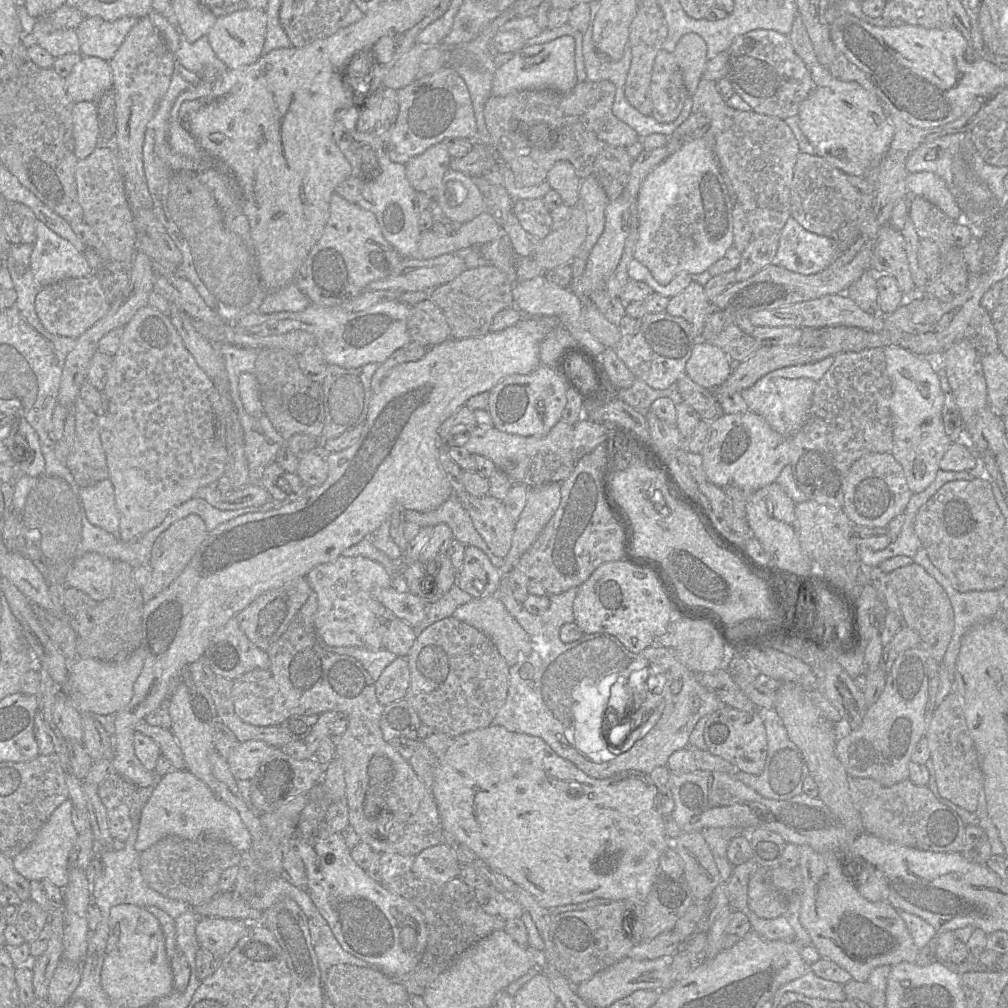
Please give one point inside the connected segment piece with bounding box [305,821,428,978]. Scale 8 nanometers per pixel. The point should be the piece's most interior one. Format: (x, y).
(366, 918)

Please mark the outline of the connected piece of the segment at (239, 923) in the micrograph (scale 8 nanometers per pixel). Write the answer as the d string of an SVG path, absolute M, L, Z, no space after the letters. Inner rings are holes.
M200 918L195 928L195 934L201 947L221 959L237 945L248 925L248 922L241 919Z

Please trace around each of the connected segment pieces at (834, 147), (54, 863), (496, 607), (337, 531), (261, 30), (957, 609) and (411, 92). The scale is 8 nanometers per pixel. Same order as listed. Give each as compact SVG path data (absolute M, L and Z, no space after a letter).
M797 15L789 40L809 69L814 89L801 104L798 117L799 127L809 142L832 166L847 176L865 177L889 148L894 136L894 126L885 114L882 102L875 93L870 93L856 82L845 82L835 78L829 69L820 64L812 41Z
M67 799L50 815L38 831L34 840L19 854L14 856L15 870L28 880L47 879L59 888L65 888L69 881L68 859L78 833L72 822L73 803Z
M497 595L487 598L473 598L470 602L459 606L453 612L452 617L475 627L489 637L509 666L516 664L532 650L529 634L507 611Z
M522 314L521 320L502 331L480 337L449 338L428 348L422 359L397 365L382 383L380 391L373 396L360 437L346 449L326 455L328 475L321 486L309 488L304 496L279 509L243 514L208 533L179 576L152 600L144 603L140 646L146 651L146 657L134 683L130 703L116 714L112 756L114 773L140 788L155 784L155 773L148 771L134 752L135 727L159 707L174 677L187 664L205 655L212 636L232 617L264 592L305 576L317 565L333 561L344 550L368 538L394 511L432 511L452 496L451 485L440 462L441 425L471 397L489 392L507 376L534 371L540 365L540 344L556 325L556 319Z
M246 8L218 17L207 37L218 59L229 69L238 69L256 62L263 54L266 28L265 10Z
M923 547L918 549L912 560L913 563L922 566L926 572L943 587L954 611L954 630L942 661L943 666L949 674L949 679L952 684L952 691L954 691L956 660L958 658L962 639L971 627L978 623L991 620L996 612L1001 609L999 604L998 591L969 591L964 593L957 591L952 587L950 581L932 564L928 557L927 551Z
M450 66L416 78L397 91L399 112L394 124L379 133L391 161L406 165L412 158L446 138L469 138L477 141L476 118L464 79Z

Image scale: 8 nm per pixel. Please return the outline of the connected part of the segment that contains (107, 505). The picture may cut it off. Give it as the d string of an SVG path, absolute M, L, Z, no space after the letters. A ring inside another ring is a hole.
M106 479L88 487L79 487L79 496L88 521L117 536L120 521L112 482Z

